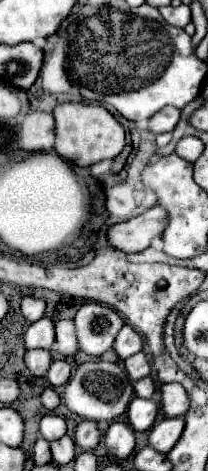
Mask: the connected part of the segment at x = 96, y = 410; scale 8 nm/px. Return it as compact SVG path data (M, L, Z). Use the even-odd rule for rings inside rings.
M104 360L86 362L86 364L80 364L74 376L70 376L70 380L64 384L62 400L70 412L74 412L84 420L94 420L94 422L114 420L126 412L128 402L132 400L132 382L118 364L104 362Z

